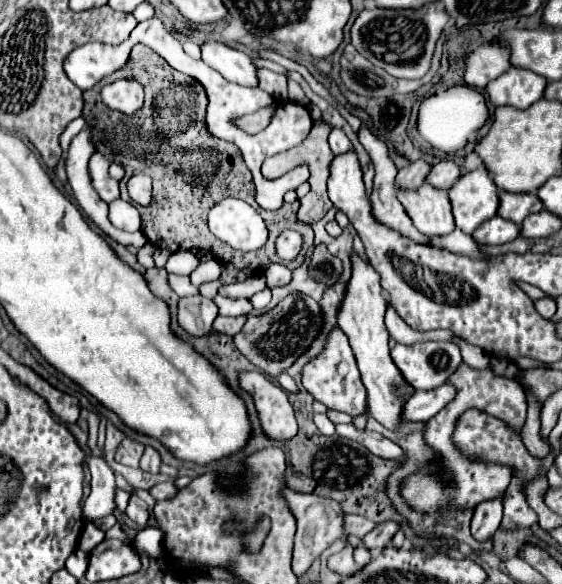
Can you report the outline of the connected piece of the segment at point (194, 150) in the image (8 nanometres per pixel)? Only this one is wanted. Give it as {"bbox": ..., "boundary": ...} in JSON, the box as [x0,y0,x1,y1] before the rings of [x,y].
{"bbox":[83,45,313,273],"boundary":[[[135,45],[133,47],[133,51],[131,51],[131,57],[129,57],[129,61],[125,63],[125,67],[121,69],[121,71],[115,71],[115,73],[111,73],[109,77],[107,77],[107,81],[117,81],[117,79],[123,79],[123,77],[129,77],[129,79],[135,79],[135,81],[139,81],[143,87],[145,87],[145,105],[143,105],[143,117],[125,117],[123,113],[119,113],[119,111],[111,111],[107,105],[103,105],[103,101],[101,101],[101,95],[99,95],[99,91],[101,91],[101,83],[97,83],[95,87],[91,87],[91,89],[87,89],[87,91],[83,91],[83,97],[85,97],[85,107],[83,107],[83,115],[85,115],[85,119],[89,121],[91,119],[91,125],[93,125],[93,143],[95,143],[95,149],[99,151],[99,153],[103,153],[107,159],[111,159],[111,161],[117,161],[117,163],[121,163],[123,167],[125,167],[125,177],[121,179],[121,199],[125,199],[125,201],[131,201],[131,197],[127,195],[127,181],[133,177],[133,175],[137,175],[137,173],[145,173],[145,171],[149,171],[151,169],[151,179],[153,179],[153,195],[151,195],[151,203],[147,205],[147,207],[141,207],[141,205],[135,205],[137,207],[137,211],[141,213],[141,231],[143,231],[143,235],[147,237],[147,241],[153,245],[153,247],[157,247],[157,249],[167,249],[167,251],[171,251],[171,253],[177,253],[177,251],[191,251],[191,249],[199,249],[199,251],[209,251],[209,253],[213,253],[215,257],[221,257],[221,259],[225,259],[223,263],[225,265],[235,265],[237,269],[251,269],[251,271],[257,271],[257,273],[263,273],[263,269],[267,267],[267,265],[271,265],[271,263],[277,263],[279,261],[279,257],[275,255],[275,237],[283,231],[283,229],[295,229],[295,231],[299,231],[301,235],[303,235],[303,239],[305,239],[305,243],[303,243],[303,251],[301,251],[301,255],[297,257],[297,261],[293,261],[291,263],[291,269],[297,269],[297,267],[301,267],[303,263],[305,263],[305,253],[309,251],[309,247],[313,247],[313,229],[311,229],[311,225],[307,225],[307,223],[301,223],[299,219],[297,219],[297,209],[299,209],[299,201],[295,201],[293,205],[283,205],[279,211],[263,211],[263,209],[259,209],[261,213],[263,213],[263,219],[265,219],[265,223],[267,223],[267,229],[269,229],[269,241],[267,241],[267,245],[261,249],[261,251],[257,251],[257,253],[237,253],[235,249],[229,249],[225,243],[221,243],[221,241],[217,241],[217,237],[209,231],[209,227],[207,227],[207,213],[209,213],[209,209],[213,207],[213,205],[217,205],[219,201],[223,201],[225,197],[239,197],[239,199],[243,199],[243,201],[247,201],[247,203],[253,203],[255,205],[255,185],[253,185],[253,179],[251,179],[251,173],[249,173],[249,169],[245,167],[245,163],[243,163],[243,157],[241,157],[241,151],[233,145],[233,143],[229,143],[229,141],[221,141],[221,139],[217,139],[217,137],[213,137],[207,129],[205,129],[205,107],[207,107],[207,95],[205,95],[205,89],[203,89],[203,85],[197,81],[197,79],[193,79],[193,77],[189,77],[189,75],[183,75],[183,73],[179,73],[179,71],[175,71],[163,57],[159,57],[157,53],[153,53],[149,47],[145,47],[145,45]]]}

